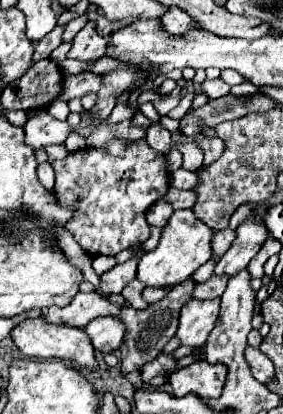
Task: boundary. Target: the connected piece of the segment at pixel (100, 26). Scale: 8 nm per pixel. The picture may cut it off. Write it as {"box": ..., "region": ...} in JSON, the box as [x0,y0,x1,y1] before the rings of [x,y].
{"box":[96,16,136,39],"region":[[[99,16],[96,20],[96,30],[98,30],[98,34],[104,36],[106,39],[112,32],[119,30],[120,28],[128,25],[136,20],[120,20],[116,22],[110,22],[104,18],[104,16]]]}

